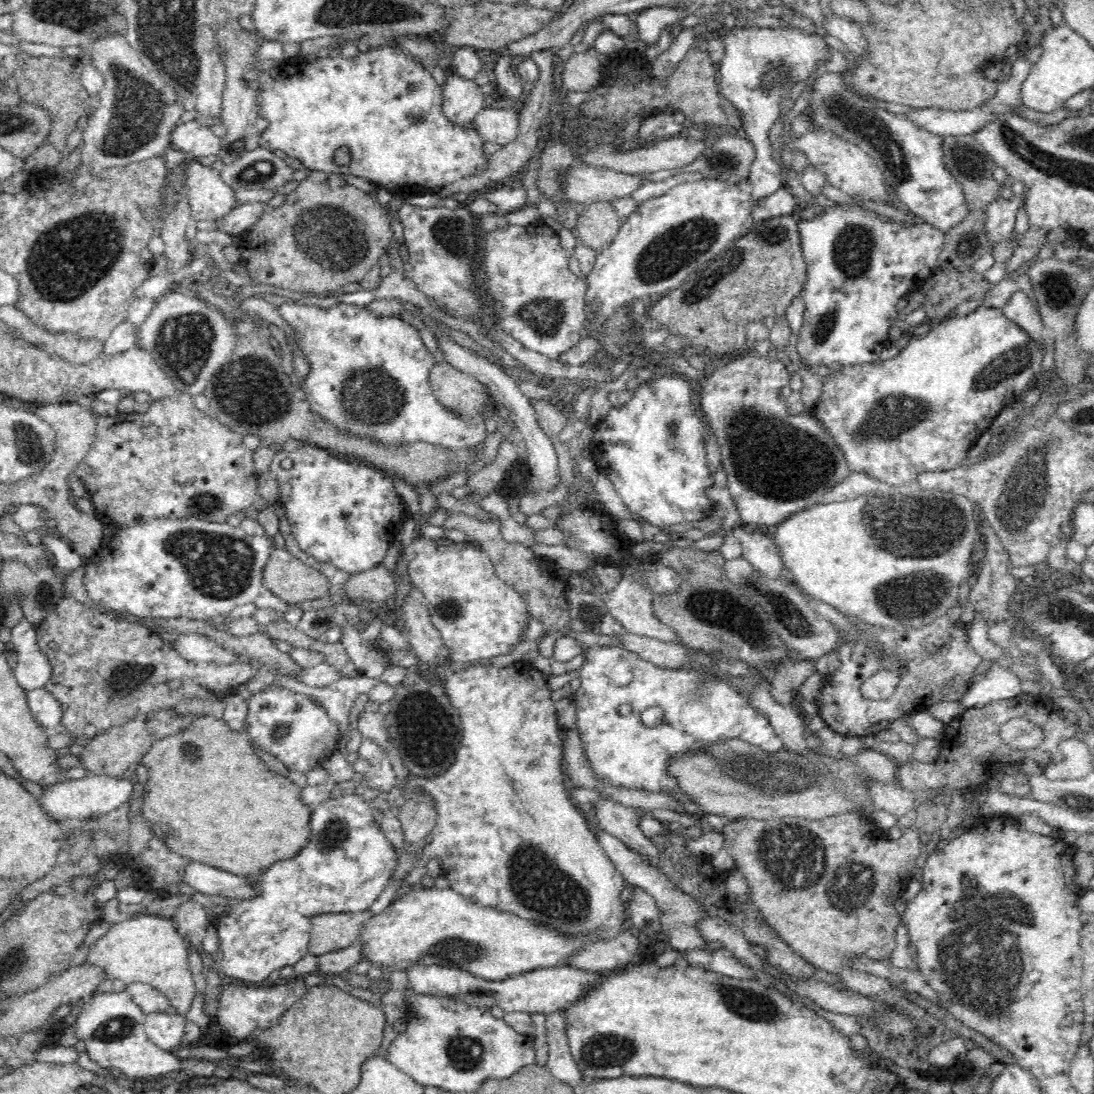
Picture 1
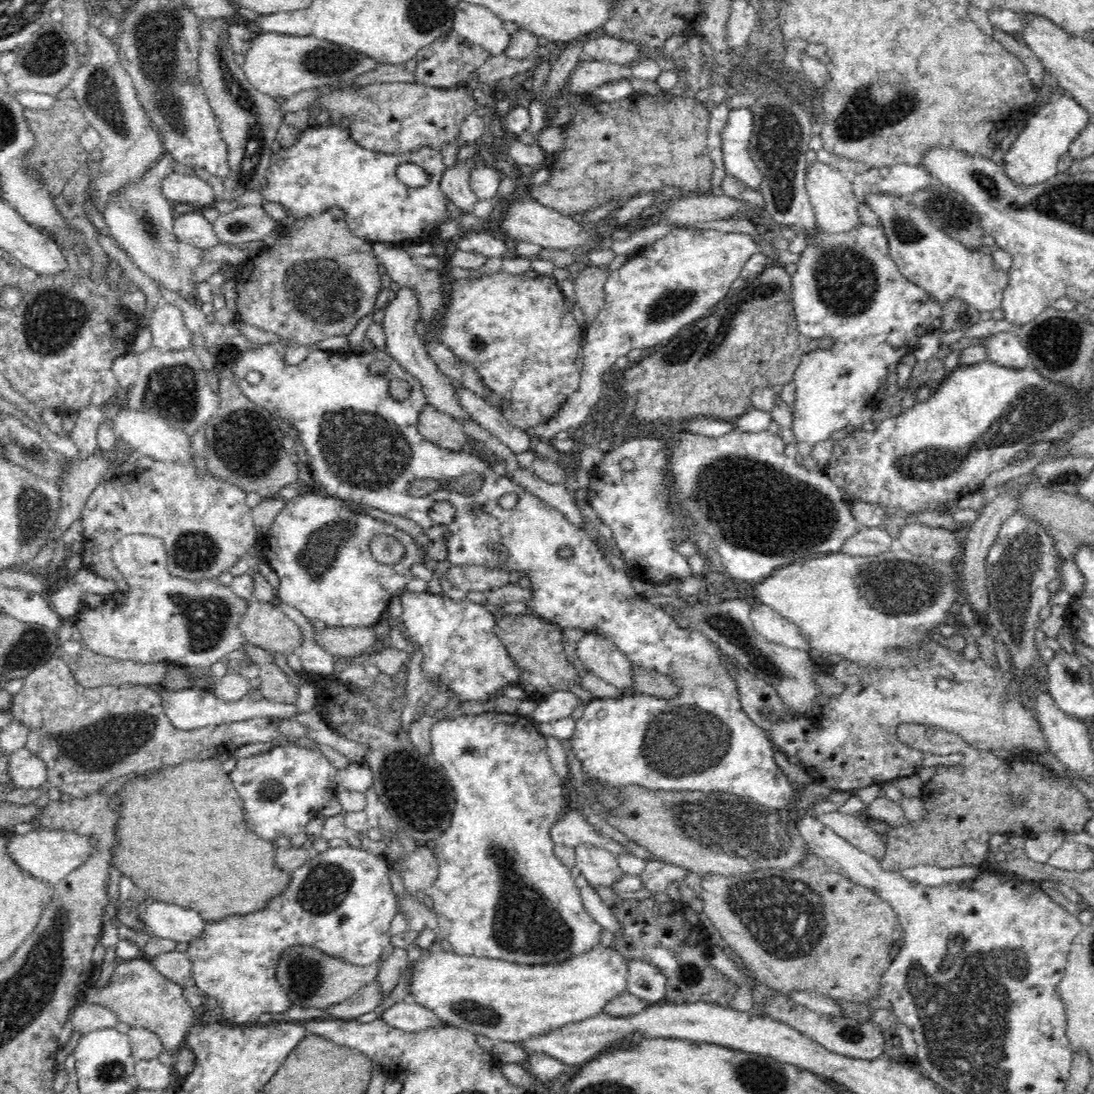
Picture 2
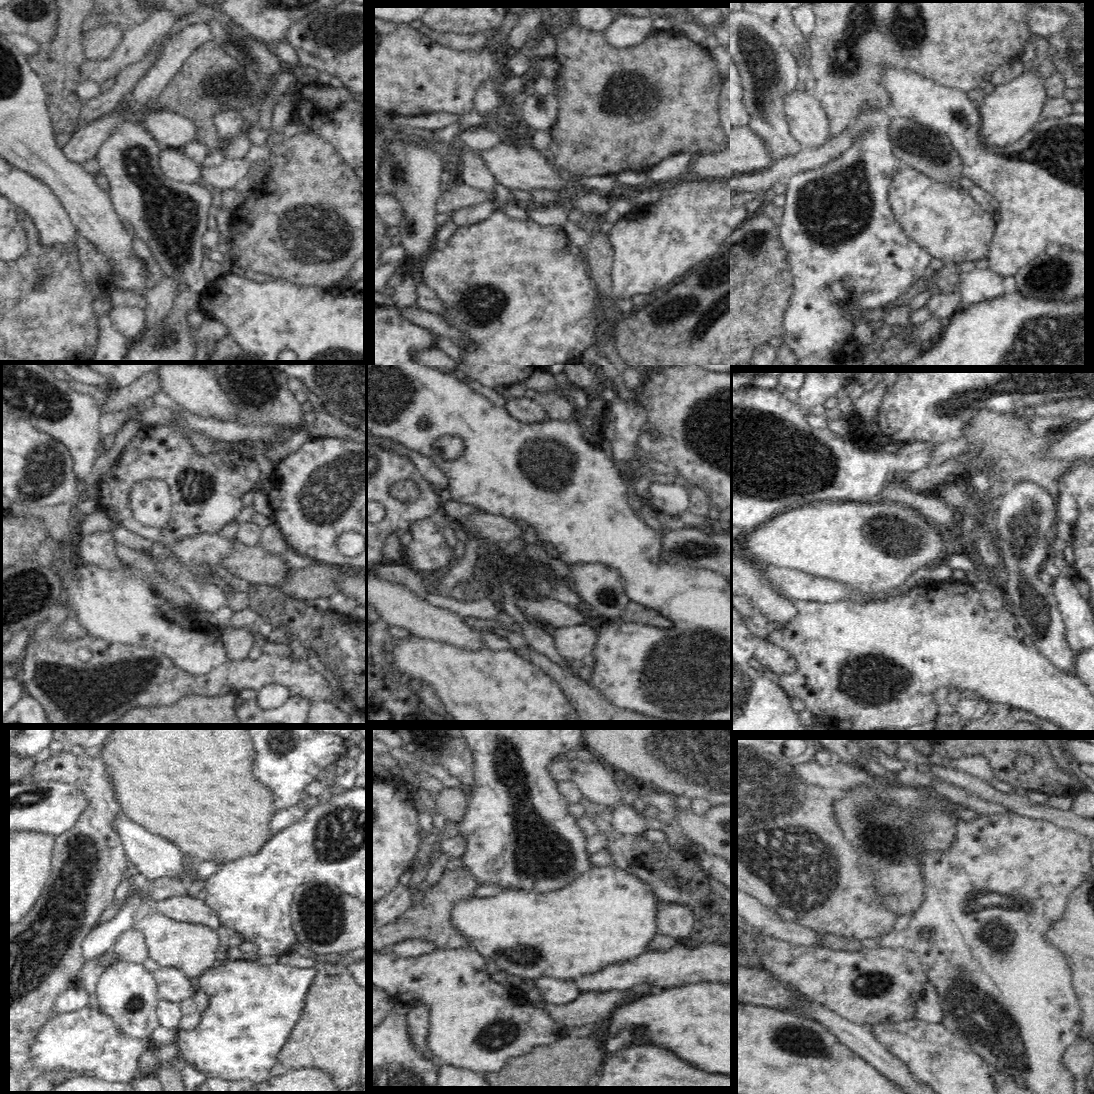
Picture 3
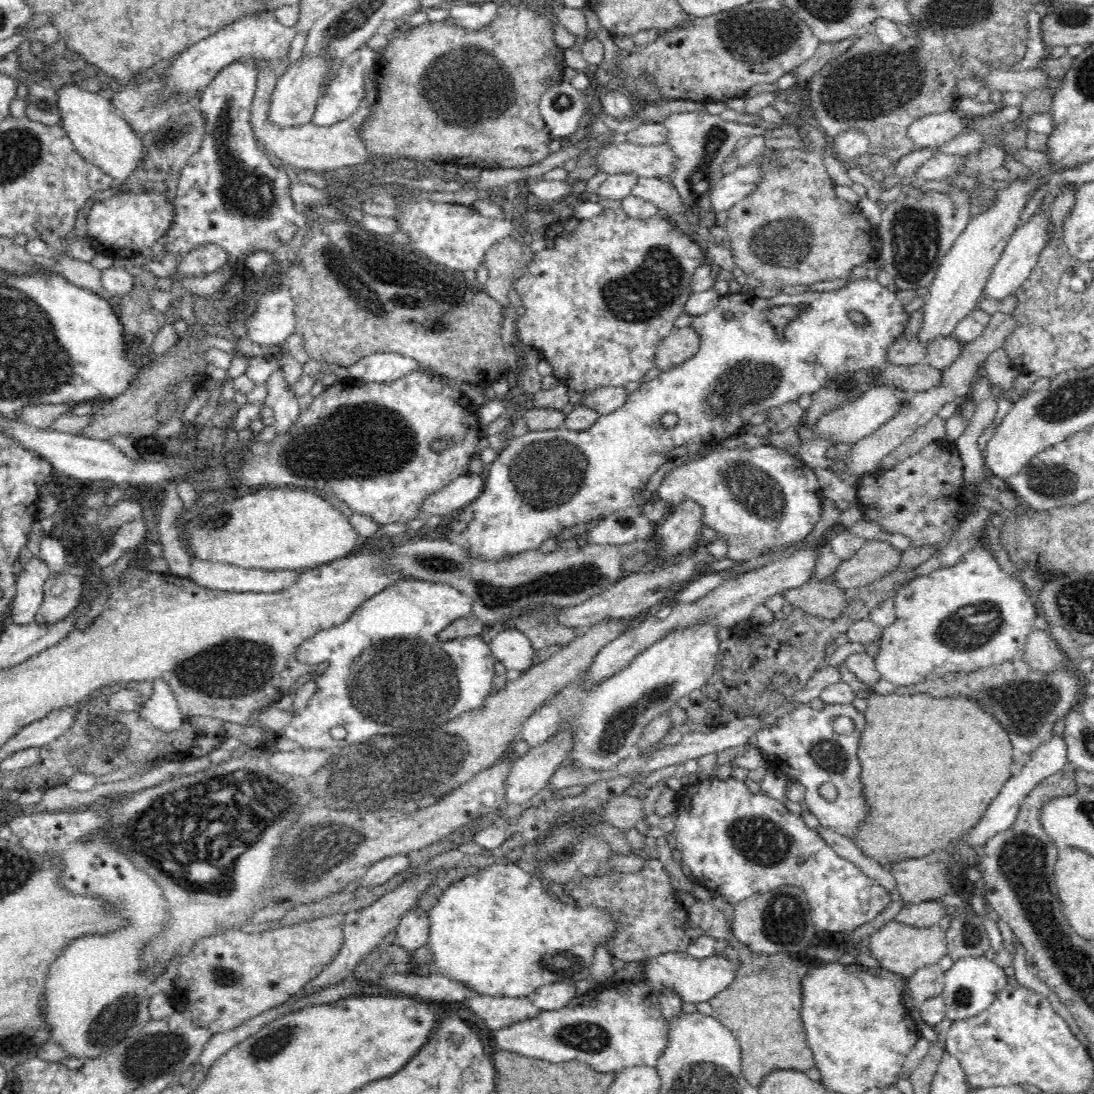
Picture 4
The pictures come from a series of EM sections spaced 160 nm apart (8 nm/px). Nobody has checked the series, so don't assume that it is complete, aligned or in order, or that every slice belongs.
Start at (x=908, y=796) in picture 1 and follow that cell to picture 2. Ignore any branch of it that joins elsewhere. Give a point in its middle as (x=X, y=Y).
(x=853, y=827)

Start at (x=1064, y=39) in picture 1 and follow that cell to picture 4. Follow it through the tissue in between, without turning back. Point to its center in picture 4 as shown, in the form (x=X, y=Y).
(x=95, y=129)

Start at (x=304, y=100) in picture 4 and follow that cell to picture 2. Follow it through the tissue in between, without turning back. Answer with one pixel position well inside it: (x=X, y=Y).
(x=836, y=210)

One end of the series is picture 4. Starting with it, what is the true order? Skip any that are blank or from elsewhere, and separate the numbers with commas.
4, 3, 2, 1

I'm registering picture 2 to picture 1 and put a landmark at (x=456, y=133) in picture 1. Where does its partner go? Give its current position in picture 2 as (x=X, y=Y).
(x=455, y=187)

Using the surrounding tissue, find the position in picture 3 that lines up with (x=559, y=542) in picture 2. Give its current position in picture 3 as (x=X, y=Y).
(x=567, y=477)

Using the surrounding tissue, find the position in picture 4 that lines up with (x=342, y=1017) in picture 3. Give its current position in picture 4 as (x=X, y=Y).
(x=760, y=1020)

